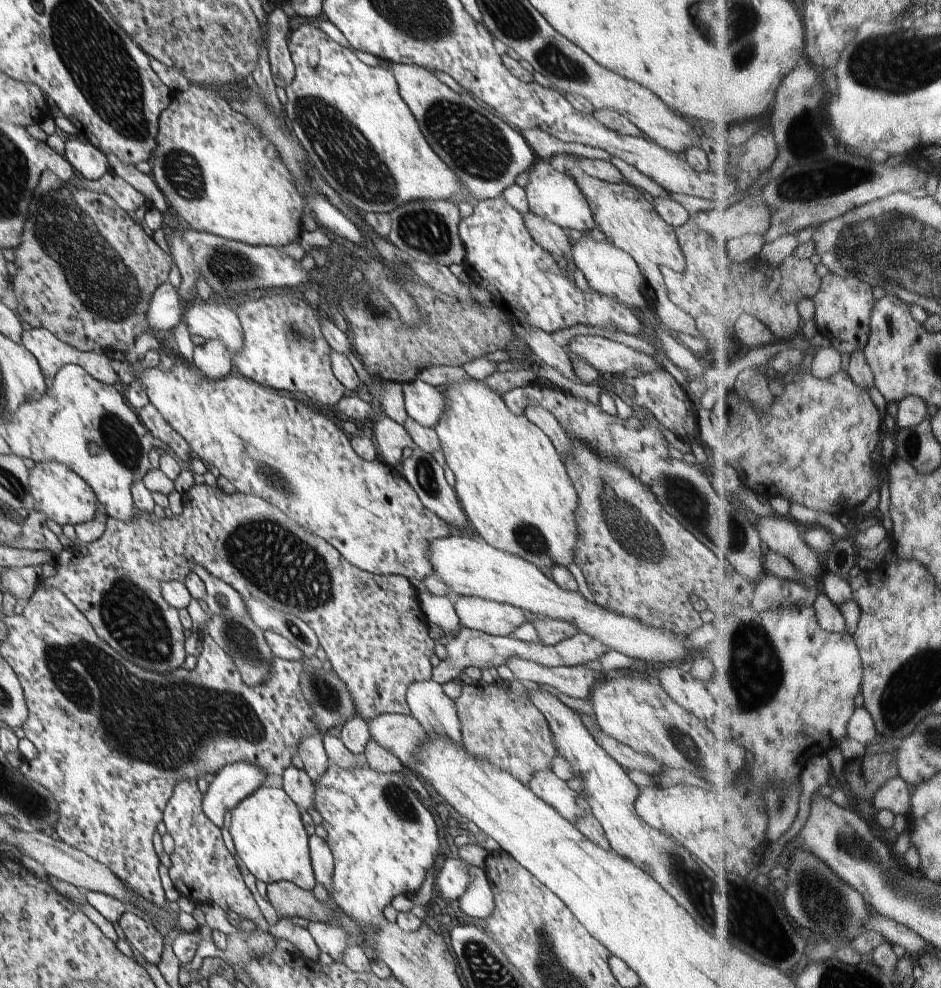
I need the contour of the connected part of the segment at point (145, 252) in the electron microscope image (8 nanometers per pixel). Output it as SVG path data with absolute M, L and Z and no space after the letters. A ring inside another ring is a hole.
M42 173L37 184L31 202L30 215L24 223L21 242L14 249L15 265L17 274L12 277L14 294L18 301L18 315L23 318L33 329L48 329L54 336L57 336L62 342L81 350L82 352L106 353L110 350L129 353L135 350L134 343L137 338L147 331L147 308L154 291L164 283L168 282L168 274L172 270L173 258L171 254L160 249L160 246L154 239L142 229L140 222L127 213L121 206L116 204L107 194L97 193L77 184L76 181L60 180L54 173Z

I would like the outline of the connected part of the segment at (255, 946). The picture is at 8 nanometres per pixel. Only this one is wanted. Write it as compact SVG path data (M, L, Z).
M180 781L173 790L173 794L163 812L163 822L167 833L175 842L174 853L170 857L172 867L169 869L181 896L192 900L195 904L208 903L219 906L225 911L233 910L246 920L252 920L256 927L247 938L247 946L252 959L260 959L263 955L270 955L276 947L276 938L269 931L269 924L260 911L252 892L242 879L237 859L228 851L222 839L222 833L204 814L203 794L198 789L197 782Z

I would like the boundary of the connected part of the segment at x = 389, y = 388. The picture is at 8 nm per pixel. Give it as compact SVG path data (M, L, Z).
M377 380L368 391L378 398L388 417L403 425L408 419L403 399L403 385L392 381Z

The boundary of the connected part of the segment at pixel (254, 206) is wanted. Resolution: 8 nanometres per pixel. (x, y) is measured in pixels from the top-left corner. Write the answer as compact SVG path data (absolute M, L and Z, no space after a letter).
M189 83L185 91L172 93L170 104L166 107L166 110L162 111L159 118L157 146L154 149L150 163L153 174L152 179L165 196L168 206L176 210L177 216L181 219L182 223L189 228L211 232L222 238L249 245L268 245L273 247L283 247L286 244L297 242L302 232L303 222L301 218L306 211L303 192L297 187L295 178L281 159L278 149L275 148L275 144L272 144L266 138L265 134L259 133L259 130L255 129L255 126L251 125L251 122L242 113L238 113L233 108L230 108L226 100L222 99L216 91L202 85L197 85L196 83Z

